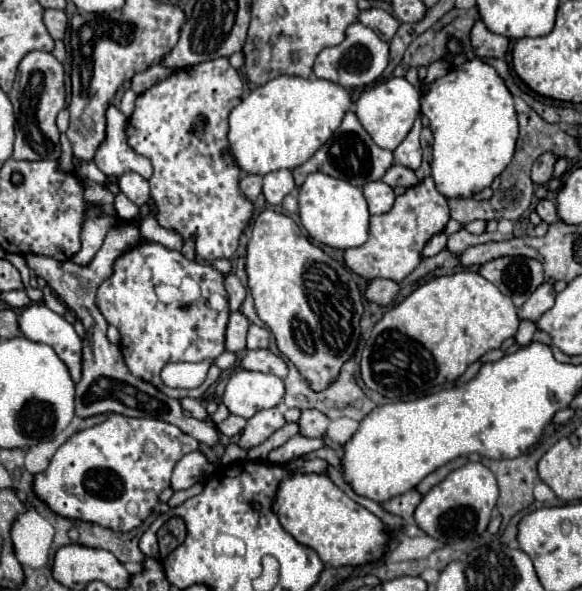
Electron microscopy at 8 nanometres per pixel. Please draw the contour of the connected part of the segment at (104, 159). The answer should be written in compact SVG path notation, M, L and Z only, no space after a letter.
M115 105L107 107L105 117L107 117L105 139L97 147L93 163L109 177L121 177L123 173L135 171L135 173L143 175L145 179L149 179L151 177L151 163L149 163L149 159L137 155L127 145L127 137L125 137L127 117Z

